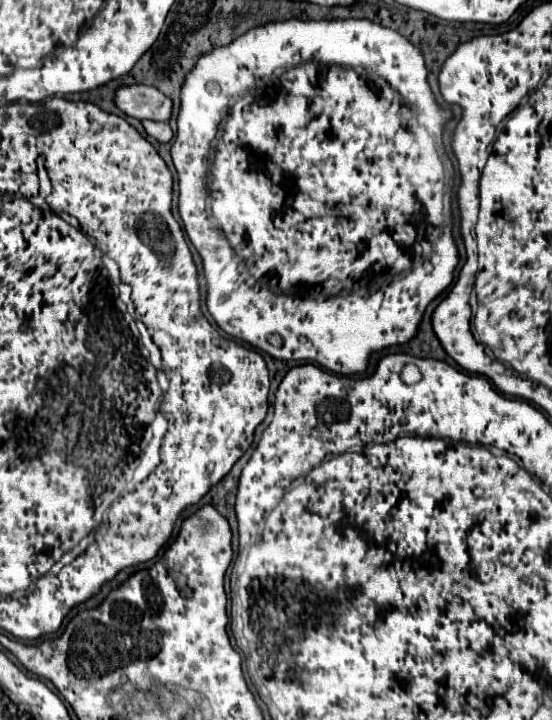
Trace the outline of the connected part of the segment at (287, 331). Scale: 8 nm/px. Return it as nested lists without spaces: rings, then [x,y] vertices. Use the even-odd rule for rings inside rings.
[[[291,18],[263,24],[261,28],[253,28],[239,36],[233,40],[233,44],[213,48],[213,52],[205,52],[205,56],[197,58],[197,64],[189,70],[189,76],[185,76],[181,86],[177,136],[171,146],[171,158],[179,178],[179,216],[191,244],[203,262],[203,276],[207,282],[207,308],[217,326],[227,336],[243,340],[277,360],[309,360],[329,372],[351,376],[363,374],[367,370],[371,354],[389,346],[407,344],[419,332],[427,306],[451,286],[453,272],[459,264],[452,216],[455,170],[443,143],[443,128],[453,120],[453,112],[437,104],[427,74],[425,54],[419,46],[411,44],[411,40],[399,32],[375,24],[367,18]],[[243,80],[245,84],[253,84],[249,92],[243,92]],[[209,196],[213,220],[205,210]],[[273,332],[283,336],[281,352],[267,344],[267,336]]]

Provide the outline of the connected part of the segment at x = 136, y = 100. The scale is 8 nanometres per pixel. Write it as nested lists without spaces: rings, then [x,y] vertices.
[[[133,84],[115,90],[115,106],[137,120],[161,120],[171,116],[171,100],[153,86]]]

